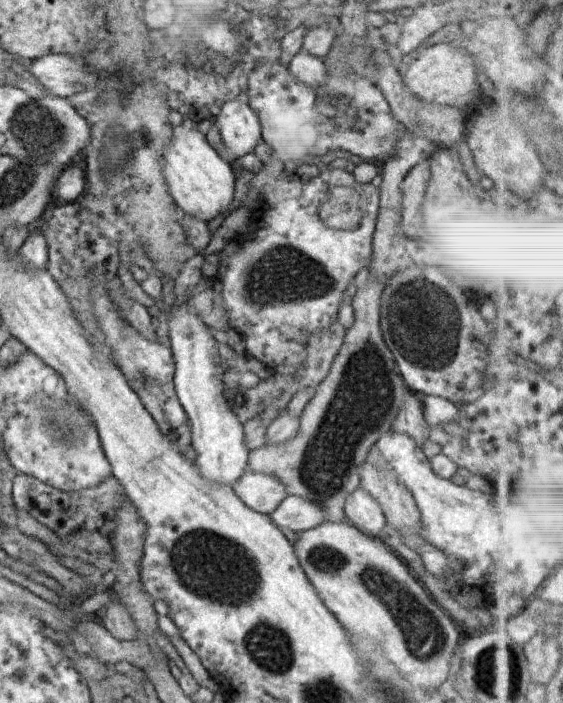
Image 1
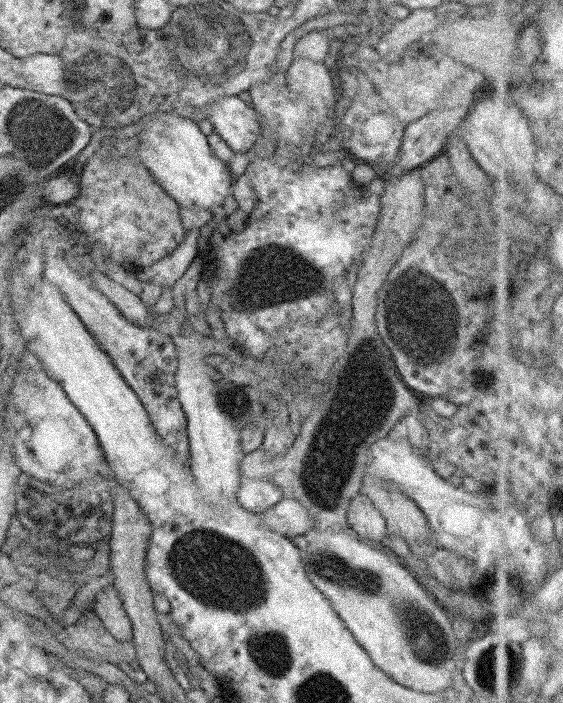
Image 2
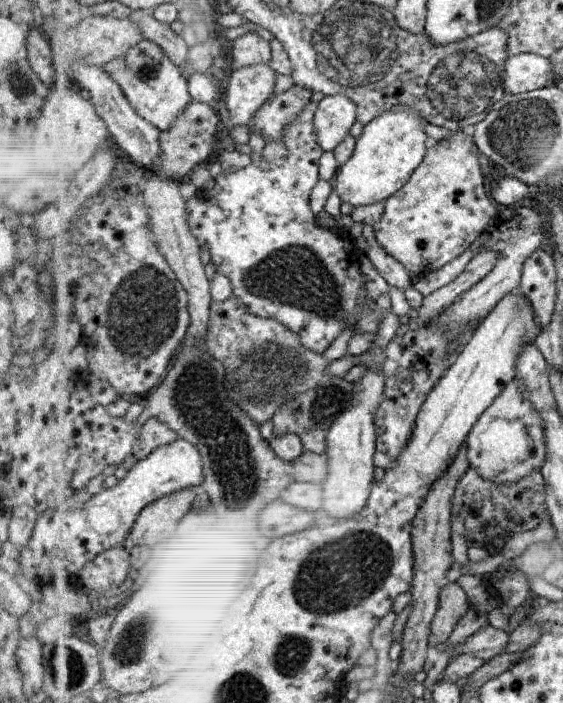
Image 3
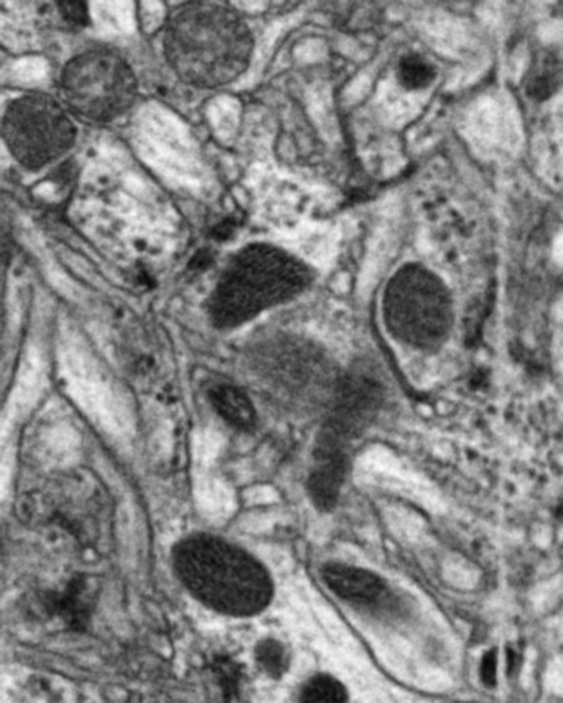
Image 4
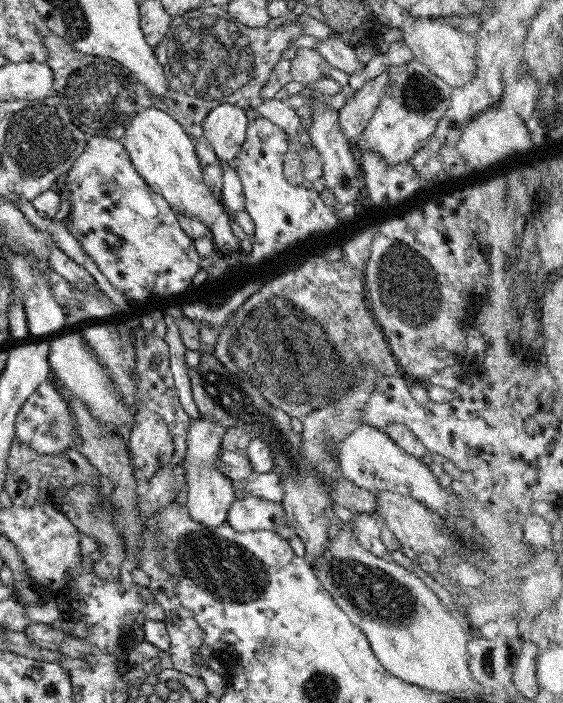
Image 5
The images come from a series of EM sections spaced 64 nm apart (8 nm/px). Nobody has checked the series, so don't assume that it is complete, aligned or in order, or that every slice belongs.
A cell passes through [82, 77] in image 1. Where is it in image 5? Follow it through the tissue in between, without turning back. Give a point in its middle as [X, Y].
[16, 81]

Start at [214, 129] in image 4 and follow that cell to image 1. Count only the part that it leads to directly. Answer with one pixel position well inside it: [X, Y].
[240, 130]

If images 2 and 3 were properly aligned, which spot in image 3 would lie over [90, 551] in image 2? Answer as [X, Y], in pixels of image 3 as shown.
[472, 551]

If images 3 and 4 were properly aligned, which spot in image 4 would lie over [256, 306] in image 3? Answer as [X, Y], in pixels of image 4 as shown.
[306, 306]

